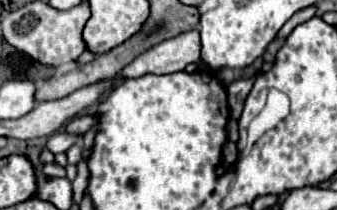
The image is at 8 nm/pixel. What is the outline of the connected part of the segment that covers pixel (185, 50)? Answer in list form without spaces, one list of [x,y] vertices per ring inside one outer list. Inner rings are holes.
[[[197,31],[181,33],[165,43],[159,43],[157,47],[151,47],[149,51],[141,53],[125,71],[131,71],[127,75],[141,75],[145,71],[161,75],[183,71],[189,63],[199,63]]]

